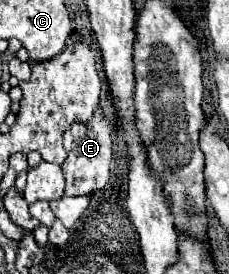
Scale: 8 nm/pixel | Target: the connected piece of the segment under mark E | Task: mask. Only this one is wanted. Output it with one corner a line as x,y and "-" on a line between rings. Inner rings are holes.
97,111
87,125
73,125
65,131
63,143
67,149
67,159
61,165
65,175
65,195
89,195
93,191
99,191
105,187
109,179
109,163
113,155
111,147
111,127
109,121
103,117
101,111

